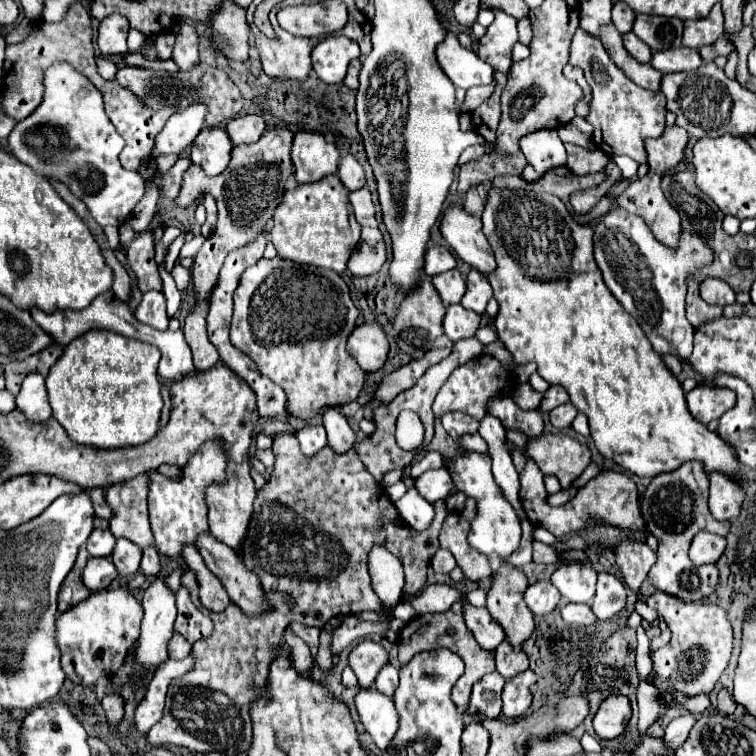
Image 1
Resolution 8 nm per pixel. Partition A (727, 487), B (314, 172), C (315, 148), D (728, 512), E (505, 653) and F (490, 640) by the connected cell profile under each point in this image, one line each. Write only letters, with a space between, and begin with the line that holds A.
A D
B C
E
F

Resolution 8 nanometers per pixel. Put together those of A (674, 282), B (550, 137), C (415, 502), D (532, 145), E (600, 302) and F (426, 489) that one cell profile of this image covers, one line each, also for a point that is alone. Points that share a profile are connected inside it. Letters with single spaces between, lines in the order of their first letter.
A
B D
C
E
F

